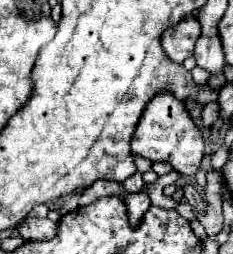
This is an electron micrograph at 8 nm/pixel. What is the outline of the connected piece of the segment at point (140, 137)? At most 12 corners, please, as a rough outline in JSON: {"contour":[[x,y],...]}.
{"contour":[[160,93],[144,109],[131,150],[196,175],[204,137],[184,103]]}

